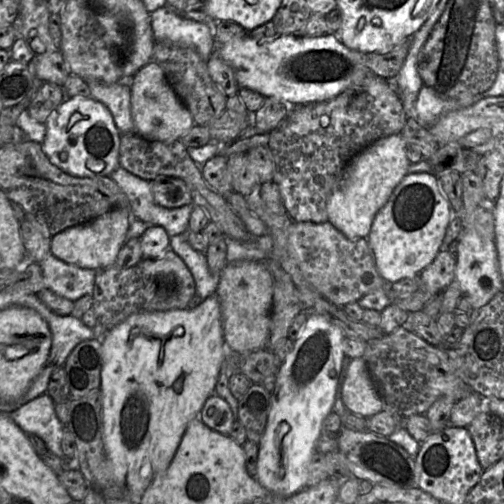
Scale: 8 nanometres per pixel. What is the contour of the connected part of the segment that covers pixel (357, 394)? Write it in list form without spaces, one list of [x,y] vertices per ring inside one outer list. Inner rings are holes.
[[[363,357],[350,361],[342,383],[342,400],[349,412],[369,418],[384,409]]]

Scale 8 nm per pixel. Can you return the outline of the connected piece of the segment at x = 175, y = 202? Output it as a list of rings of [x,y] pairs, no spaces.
[[[158,176],[149,181],[154,201],[165,208],[178,208],[193,203],[186,183],[177,177]]]

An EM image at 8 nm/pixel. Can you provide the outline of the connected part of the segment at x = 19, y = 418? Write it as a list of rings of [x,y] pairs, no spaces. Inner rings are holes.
[[[44,393],[21,405],[8,416],[24,433],[41,438],[48,452],[64,459],[68,469],[76,469],[76,463],[66,459],[62,452],[61,439],[64,424],[58,420],[54,405],[51,397]]]

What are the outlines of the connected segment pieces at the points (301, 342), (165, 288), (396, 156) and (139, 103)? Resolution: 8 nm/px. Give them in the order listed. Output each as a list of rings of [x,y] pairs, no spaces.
[[[310,313],[293,350],[280,366],[266,429],[259,443],[256,480],[267,490],[290,496],[306,488],[309,464],[324,419],[334,411],[342,370],[345,334],[324,316]]]
[[[169,248],[161,258],[143,258],[130,268],[111,266],[96,270],[93,293],[94,338],[102,340],[115,326],[141,312],[185,309],[196,294],[194,278],[184,261]]]
[[[401,134],[381,138],[363,149],[350,160],[328,199],[328,221],[349,239],[367,238],[375,215],[408,174],[409,164],[407,144]]]
[[[153,60],[133,76],[131,114],[134,132],[151,141],[180,140],[195,125],[191,112],[168,82],[163,69]]]

